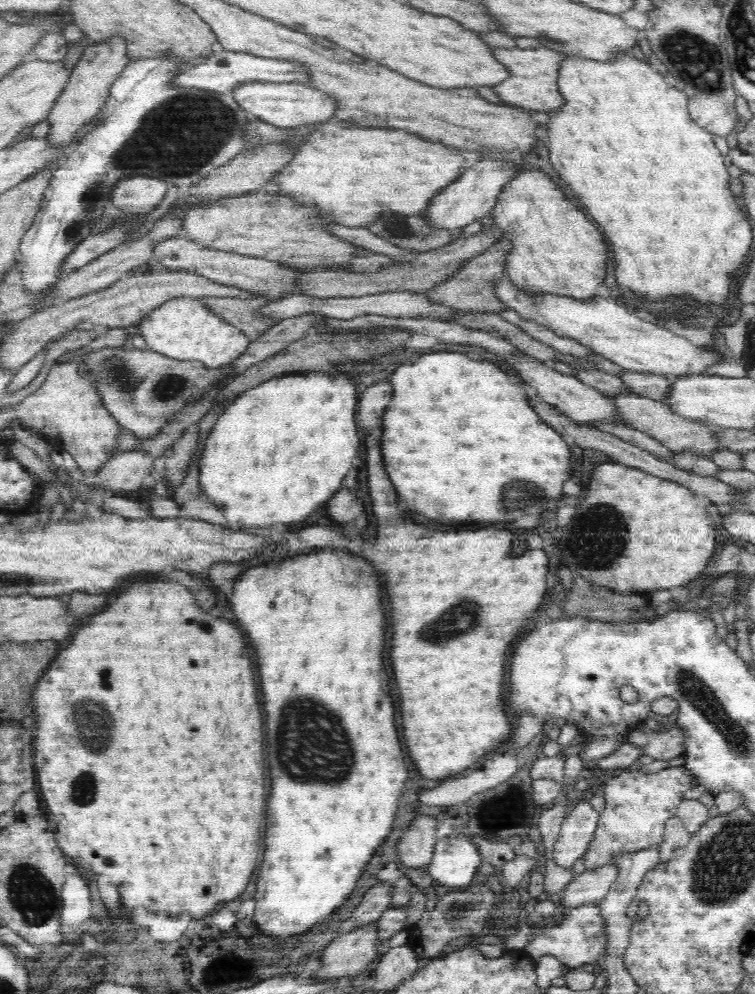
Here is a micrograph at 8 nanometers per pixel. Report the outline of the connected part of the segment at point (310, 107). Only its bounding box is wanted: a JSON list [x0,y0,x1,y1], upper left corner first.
[231,82,338,129]

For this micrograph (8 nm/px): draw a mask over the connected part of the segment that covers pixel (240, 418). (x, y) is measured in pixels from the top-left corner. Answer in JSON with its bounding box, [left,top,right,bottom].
[198,372,362,531]

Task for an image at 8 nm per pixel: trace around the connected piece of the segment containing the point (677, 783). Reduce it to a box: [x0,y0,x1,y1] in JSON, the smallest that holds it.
[583,766,698,871]

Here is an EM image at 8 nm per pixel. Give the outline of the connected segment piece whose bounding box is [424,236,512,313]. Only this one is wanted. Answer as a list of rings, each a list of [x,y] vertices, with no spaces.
[[[496,238],[492,244],[479,253],[475,258],[470,258],[462,266],[462,269],[452,276],[448,276],[446,281],[436,284],[430,291],[424,293],[430,297],[430,301],[440,305],[446,305],[460,311],[488,312],[506,310],[508,305],[496,297],[495,283],[506,282],[506,272],[508,270],[508,254],[512,250],[512,241],[510,239]]]

